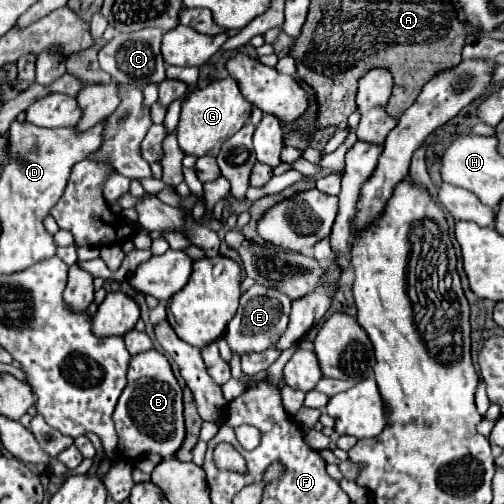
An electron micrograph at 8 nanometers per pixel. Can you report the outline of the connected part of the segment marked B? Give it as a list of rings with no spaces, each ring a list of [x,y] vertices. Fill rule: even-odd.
[[[155,349],[135,355],[127,371],[127,381],[129,383],[123,389],[113,413],[119,437],[117,451],[127,461],[135,461],[147,453],[157,453],[161,459],[173,459],[185,441],[185,419],[181,387],[167,357]]]

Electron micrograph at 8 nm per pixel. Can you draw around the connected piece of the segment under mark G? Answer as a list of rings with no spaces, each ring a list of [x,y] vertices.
[[[231,77],[215,79],[205,87],[197,87],[191,91],[181,103],[181,119],[177,125],[177,143],[185,155],[217,155],[223,141],[235,135],[245,119],[249,117],[253,105],[241,95],[237,83]]]

